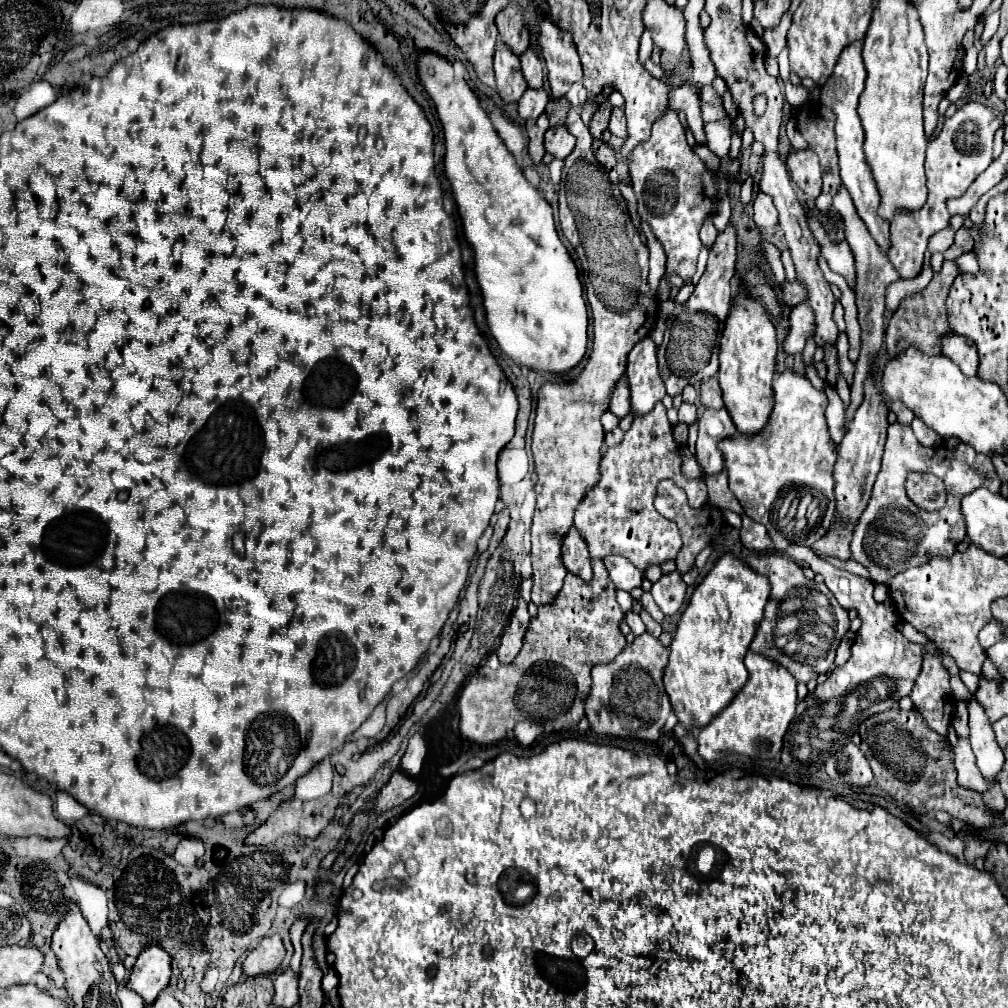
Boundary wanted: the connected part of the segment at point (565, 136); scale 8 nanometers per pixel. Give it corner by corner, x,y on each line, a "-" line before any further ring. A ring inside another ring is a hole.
554,126
554,128
548,128
544,146
546,146
546,152
550,152
554,158
564,160
574,150
574,136
566,130
566,126

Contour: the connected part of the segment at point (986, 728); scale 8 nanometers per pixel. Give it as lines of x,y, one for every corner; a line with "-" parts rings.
970,696
966,702
968,708
968,726
970,726
970,744
976,754
976,764
988,784
994,782
996,772
1004,764
1004,754
992,736
992,724
982,708
982,704

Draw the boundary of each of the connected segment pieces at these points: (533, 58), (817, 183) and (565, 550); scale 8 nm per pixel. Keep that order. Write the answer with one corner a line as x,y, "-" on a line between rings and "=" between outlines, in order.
530,48
520,56
520,62
522,62
522,74
524,74
528,86
540,88
544,82
544,68
542,68
540,54
534,48
=
792,150
786,158
792,182
806,192
810,198
818,198
822,192
822,170
818,164
816,152
808,150
=
572,528
566,534
566,538
564,538
564,544
562,544
562,560
564,560
564,566
568,568
568,572
576,574
584,582
592,580
592,568
590,568
588,548
580,540
580,534
576,532
576,528

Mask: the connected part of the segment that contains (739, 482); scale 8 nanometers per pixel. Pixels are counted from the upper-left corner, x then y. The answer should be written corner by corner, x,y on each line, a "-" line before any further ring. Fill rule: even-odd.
790,370
782,372
774,380
774,398
774,410
762,432
756,436
738,434
732,440
722,440
720,450
724,452
726,470
730,474
730,490
754,522
768,526
766,530
774,546
784,552
788,548
788,538
778,532
772,522
772,506
780,490
792,484
810,486
822,494
834,494
832,470
836,464
836,446
832,444
824,418
828,398
824,390
816,390
806,376

